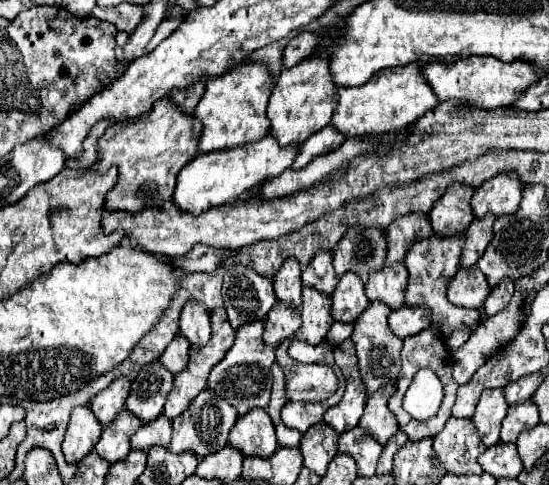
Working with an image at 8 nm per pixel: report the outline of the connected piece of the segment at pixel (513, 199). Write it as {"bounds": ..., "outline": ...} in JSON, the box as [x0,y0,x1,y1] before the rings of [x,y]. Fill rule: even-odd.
{"bounds":[472,174,522,218],"outline":[[[498,174],[486,180],[472,196],[472,212],[476,218],[484,214],[504,216],[518,210],[522,198],[522,184],[516,182],[516,174]]]}

